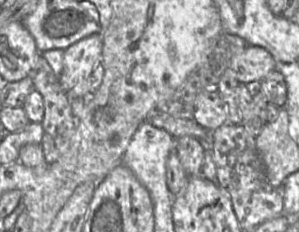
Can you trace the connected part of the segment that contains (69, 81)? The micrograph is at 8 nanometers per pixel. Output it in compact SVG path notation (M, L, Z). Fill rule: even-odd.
M102 34L89 35L64 50L59 83L69 100L88 98L90 77L101 59Z

